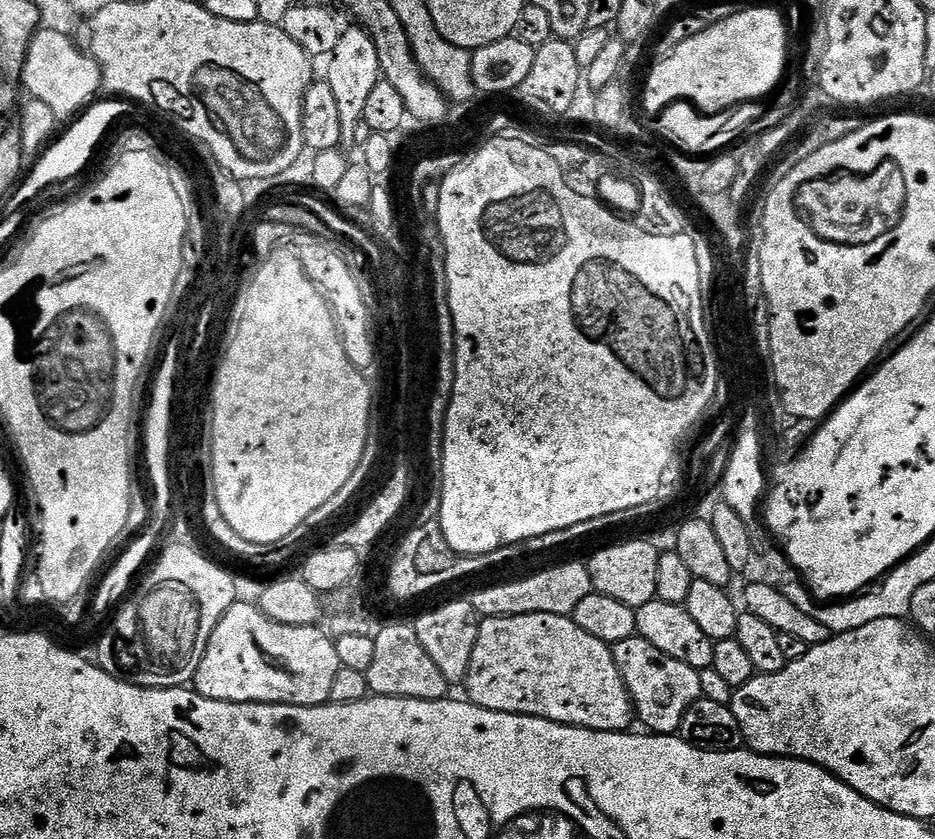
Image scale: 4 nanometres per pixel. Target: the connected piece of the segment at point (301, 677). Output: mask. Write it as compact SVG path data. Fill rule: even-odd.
M234 603L210 634L194 691L202 698L235 704L293 704L299 708L327 704L341 666L335 639L322 629L286 626L274 622L255 603Z

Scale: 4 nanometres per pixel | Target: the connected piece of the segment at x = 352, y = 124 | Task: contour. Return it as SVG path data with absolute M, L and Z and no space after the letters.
M359 26L351 27L350 29L347 27L341 33L338 46L330 54L328 72L324 74L324 79L333 91L334 99L337 101L338 114L341 115L342 125L340 145L346 150L357 145L355 138L356 126L360 121L363 121L367 98L382 78L378 54L373 40L370 39L363 28Z

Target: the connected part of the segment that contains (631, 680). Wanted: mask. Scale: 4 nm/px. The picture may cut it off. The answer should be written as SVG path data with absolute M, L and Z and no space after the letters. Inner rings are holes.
M640 635L626 638L626 642L611 645L612 657L618 666L620 676L624 680L626 690L632 699L634 716L645 724L652 734L670 736L679 733L680 723L696 700L701 699L699 671L686 662L678 662L678 658L670 658L670 654L662 654L658 646L650 646Z

